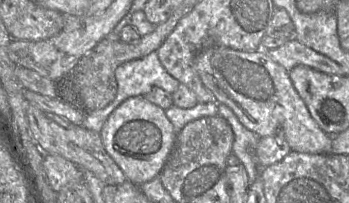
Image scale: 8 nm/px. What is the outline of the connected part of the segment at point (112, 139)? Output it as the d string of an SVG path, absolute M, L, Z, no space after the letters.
M143 96L130 97L122 102L108 117L100 135L106 151L123 171L127 181L136 185L160 175L177 136L165 110Z

